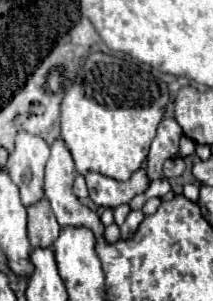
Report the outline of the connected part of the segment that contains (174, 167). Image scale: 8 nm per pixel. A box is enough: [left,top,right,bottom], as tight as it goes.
[163,158,186,179]

